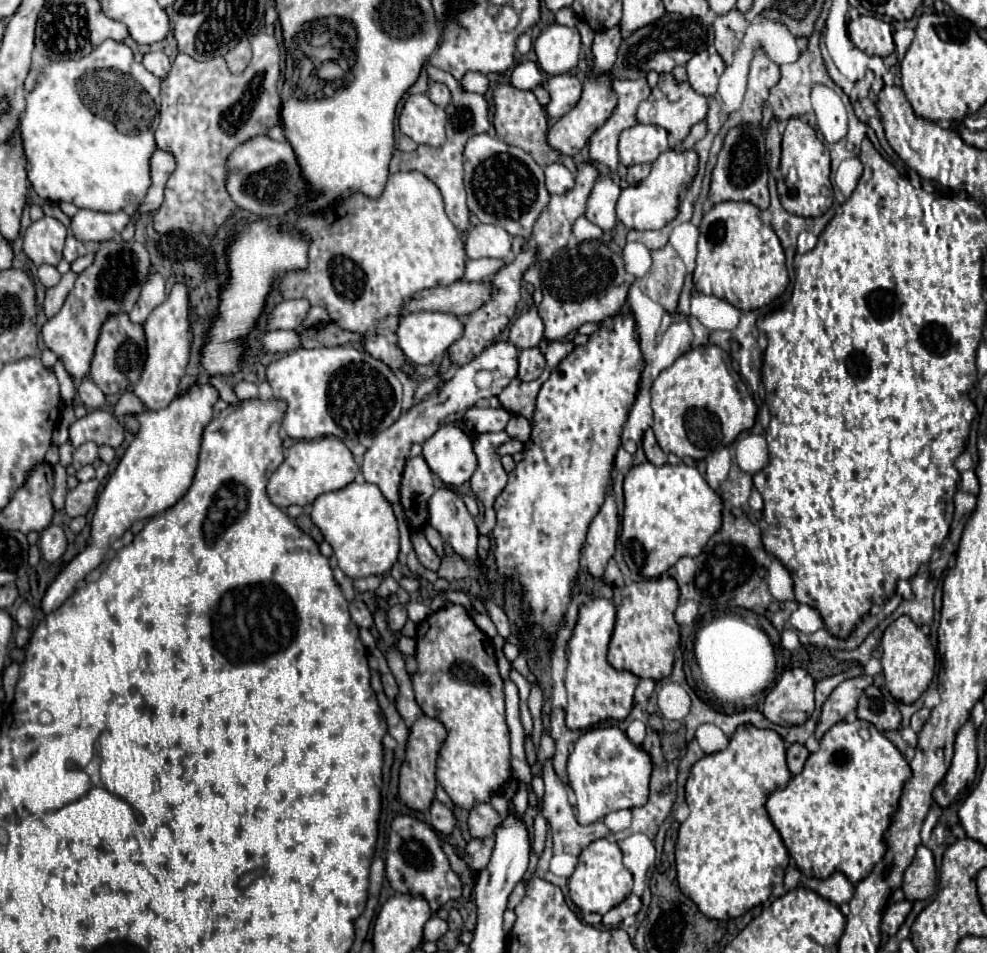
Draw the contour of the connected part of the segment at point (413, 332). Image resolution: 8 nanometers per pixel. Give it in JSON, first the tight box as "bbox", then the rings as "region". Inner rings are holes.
{"bbox":[397,311,463,365],"region":[[[419,311],[419,313],[409,313],[401,319],[397,337],[399,337],[399,347],[405,351],[407,359],[415,365],[427,365],[433,363],[439,355],[443,355],[459,337],[463,335],[463,317],[457,317],[453,313],[443,313],[443,311]]]}

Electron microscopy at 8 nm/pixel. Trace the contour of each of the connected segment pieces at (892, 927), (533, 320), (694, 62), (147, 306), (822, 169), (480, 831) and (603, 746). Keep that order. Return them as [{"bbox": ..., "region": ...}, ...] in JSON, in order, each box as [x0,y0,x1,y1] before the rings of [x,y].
[{"bbox":[881,901,913,935],"region":[[[901,901],[901,903],[891,903],[887,907],[887,911],[883,913],[883,921],[881,921],[881,931],[887,935],[895,935],[899,931],[899,927],[903,925],[905,917],[909,915],[913,903],[911,901]]]},{"bbox":[509,307,543,349],"region":[[[531,307],[527,313],[519,315],[509,331],[509,343],[517,349],[537,347],[543,339],[543,321],[537,315],[537,307]]]},{"bbox":[687,47,725,97],"region":[[[711,47],[711,49],[705,49],[703,53],[697,53],[691,57],[691,61],[687,63],[687,75],[689,75],[689,85],[705,95],[705,97],[711,97],[717,93],[717,83],[719,83],[719,77],[725,69],[725,63],[723,59],[719,57],[719,53]]]},{"bbox":[133,271,167,323],"region":[[[153,271],[151,277],[147,279],[147,285],[143,285],[143,289],[141,289],[139,301],[135,303],[133,323],[145,323],[145,319],[149,317],[149,313],[151,313],[157,305],[161,305],[165,299],[167,299],[165,281],[163,281],[163,277],[161,277],[157,271]]]},{"bbox":[777,117,833,217],"region":[[[799,117],[789,119],[787,129],[783,133],[783,153],[781,153],[781,167],[777,173],[777,189],[781,205],[799,217],[819,217],[823,215],[833,203],[833,187],[829,181],[829,151],[817,139],[815,129],[801,121]]]},{"bbox":[467,803,501,839],"region":[[[481,803],[469,811],[467,825],[469,825],[471,837],[483,839],[483,837],[495,835],[495,825],[499,825],[499,821],[501,821],[499,813],[489,803]]]},{"bbox":[567,727,651,825],"region":[[[597,727],[577,739],[567,761],[567,775],[569,785],[577,795],[577,821],[589,825],[611,811],[633,809],[647,803],[651,759],[641,747],[631,745],[619,727]]]}]

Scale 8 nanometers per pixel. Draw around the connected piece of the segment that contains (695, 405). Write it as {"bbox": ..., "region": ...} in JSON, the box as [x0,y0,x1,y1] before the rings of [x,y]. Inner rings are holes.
{"bbox":[651,345,757,461],"region":[[[717,345],[693,347],[683,357],[679,357],[671,367],[659,373],[651,387],[651,407],[653,407],[653,431],[665,453],[675,453],[677,457],[693,457],[695,461],[705,459],[713,451],[719,451],[735,441],[743,431],[749,431],[757,417],[757,407],[747,391],[741,375],[731,367],[731,357]]]}

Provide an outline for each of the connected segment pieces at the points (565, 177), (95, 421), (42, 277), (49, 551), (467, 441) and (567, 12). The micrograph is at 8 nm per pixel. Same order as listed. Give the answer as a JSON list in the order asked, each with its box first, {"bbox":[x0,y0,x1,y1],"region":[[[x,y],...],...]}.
[{"bbox":[545,163,575,193],"region":[[[553,163],[545,167],[545,177],[547,177],[547,191],[553,193],[567,193],[575,187],[573,173],[563,165],[563,163]]]},{"bbox":[69,411,125,449],"region":[[[93,411],[69,427],[69,439],[75,447],[95,441],[97,445],[111,445],[117,449],[125,439],[125,429],[115,417],[111,417],[111,413]]]},{"bbox":[37,265,61,287],"region":[[[41,265],[39,267],[39,273],[37,273],[39,281],[45,285],[45,287],[55,287],[61,279],[61,273],[53,267],[53,265]]]},{"bbox":[39,525,67,563],"region":[[[49,525],[49,527],[41,533],[39,549],[41,549],[45,561],[49,561],[49,563],[57,561],[57,559],[65,553],[65,547],[67,547],[67,539],[65,539],[65,533],[63,533],[61,527]]]},{"bbox":[423,423,477,487],"region":[[[463,423],[443,425],[423,443],[423,457],[433,475],[451,487],[459,487],[469,481],[477,469],[471,435]]]},{"bbox":[555,7,579,27],"region":[[[565,7],[565,9],[557,11],[555,17],[557,17],[557,23],[559,25],[567,25],[567,27],[575,27],[577,21],[579,21],[579,17],[575,15],[575,11],[571,7]]]}]

